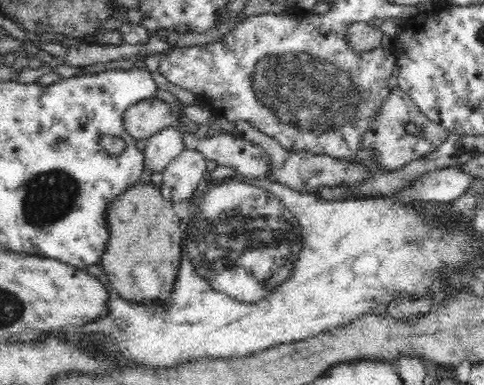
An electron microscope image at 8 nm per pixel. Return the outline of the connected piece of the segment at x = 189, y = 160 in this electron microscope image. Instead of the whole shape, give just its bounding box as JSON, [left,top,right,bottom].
[162,148,206,207]

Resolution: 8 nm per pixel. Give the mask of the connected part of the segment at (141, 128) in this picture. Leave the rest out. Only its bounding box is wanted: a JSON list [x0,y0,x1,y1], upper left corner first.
[124,98,175,141]

